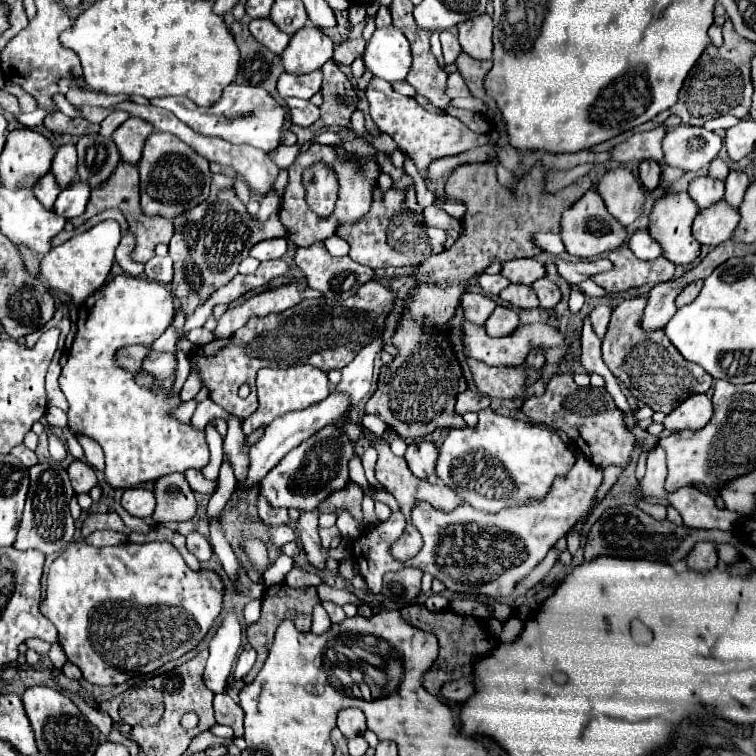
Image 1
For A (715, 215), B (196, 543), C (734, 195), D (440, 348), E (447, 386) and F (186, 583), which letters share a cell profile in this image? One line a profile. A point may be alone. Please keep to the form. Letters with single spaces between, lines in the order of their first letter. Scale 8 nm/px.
A
B
C
D E
F

